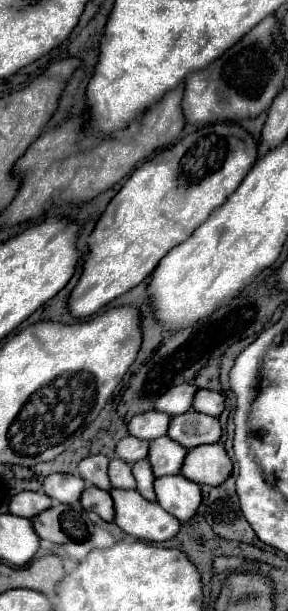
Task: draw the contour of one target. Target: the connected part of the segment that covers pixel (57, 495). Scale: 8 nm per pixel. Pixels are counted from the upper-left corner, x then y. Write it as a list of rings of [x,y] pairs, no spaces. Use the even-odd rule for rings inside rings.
[[[53,473],[43,481],[43,491],[51,497],[57,499],[59,503],[77,503],[81,499],[81,493],[85,489],[85,483],[77,475],[67,475],[67,473]]]

